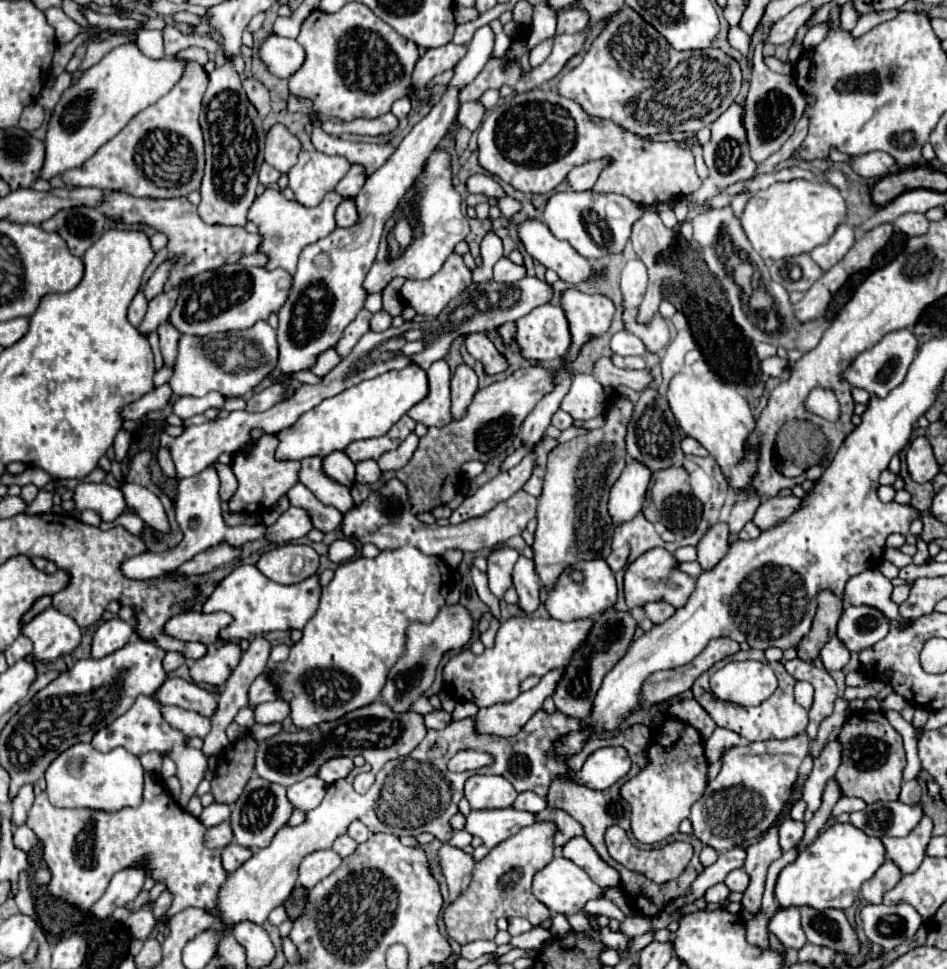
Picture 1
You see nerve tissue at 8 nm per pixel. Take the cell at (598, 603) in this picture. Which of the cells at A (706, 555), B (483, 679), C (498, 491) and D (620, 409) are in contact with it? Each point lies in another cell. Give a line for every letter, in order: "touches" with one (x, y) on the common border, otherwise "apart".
A: apart
B: touches (570, 620)
C: apart
D: touches (571, 565)

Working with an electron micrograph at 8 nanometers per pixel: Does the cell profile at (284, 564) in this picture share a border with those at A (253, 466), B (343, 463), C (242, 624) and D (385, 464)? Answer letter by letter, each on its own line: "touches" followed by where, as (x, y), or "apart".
A: apart
B: apart
C: touches (272, 579)
D: apart

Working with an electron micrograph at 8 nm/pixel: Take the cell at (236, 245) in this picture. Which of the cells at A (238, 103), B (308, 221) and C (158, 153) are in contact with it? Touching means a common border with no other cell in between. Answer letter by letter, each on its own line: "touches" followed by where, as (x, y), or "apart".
A: touches (214, 224)
B: touches (262, 240)
C: touches (145, 196)

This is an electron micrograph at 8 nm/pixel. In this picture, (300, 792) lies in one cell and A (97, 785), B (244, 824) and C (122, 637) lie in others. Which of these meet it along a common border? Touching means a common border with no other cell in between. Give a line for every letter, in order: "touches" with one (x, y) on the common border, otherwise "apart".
A: apart
B: touches (289, 800)
C: apart

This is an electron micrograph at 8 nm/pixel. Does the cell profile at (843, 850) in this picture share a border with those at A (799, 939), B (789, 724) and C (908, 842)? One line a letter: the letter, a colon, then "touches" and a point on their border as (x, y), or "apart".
A: touches (788, 907)
B: apart
C: touches (884, 847)

